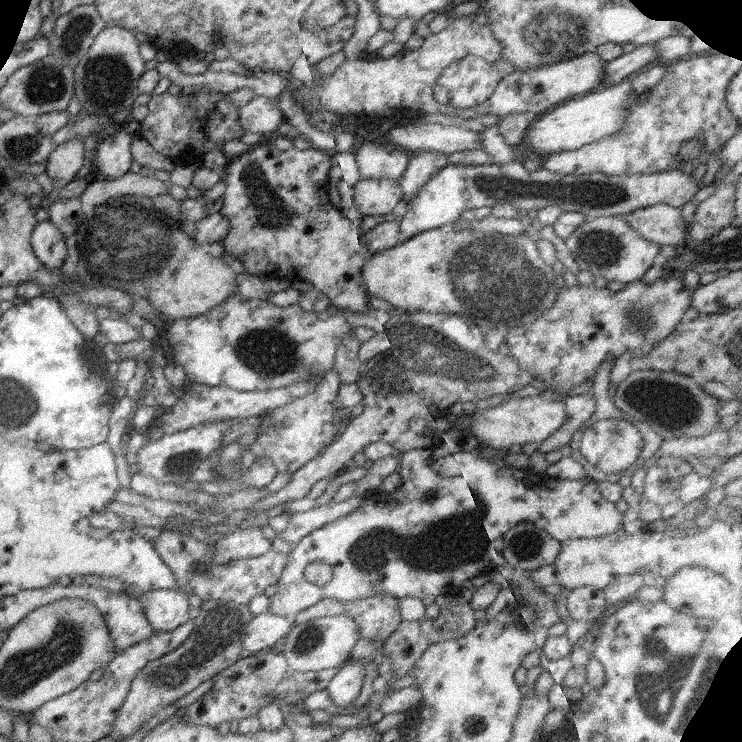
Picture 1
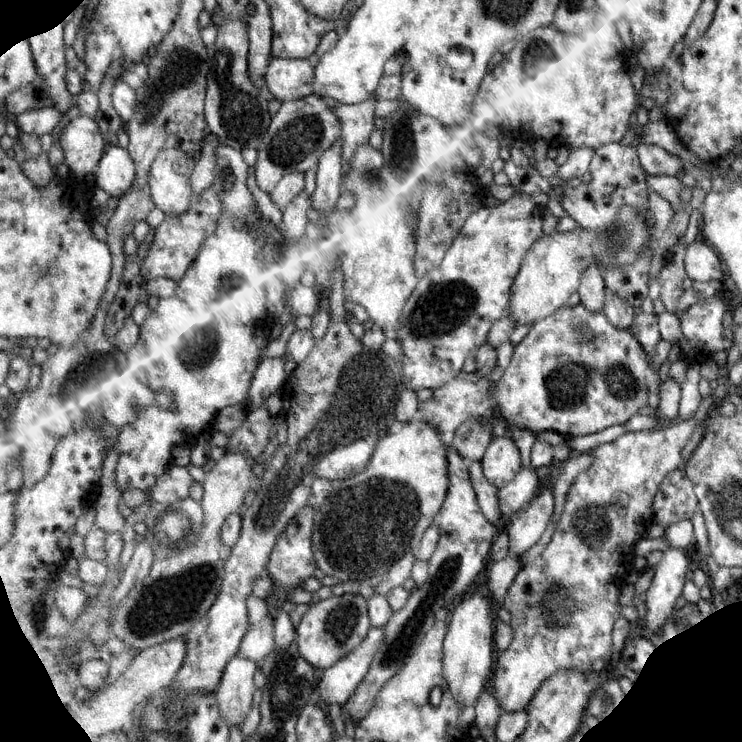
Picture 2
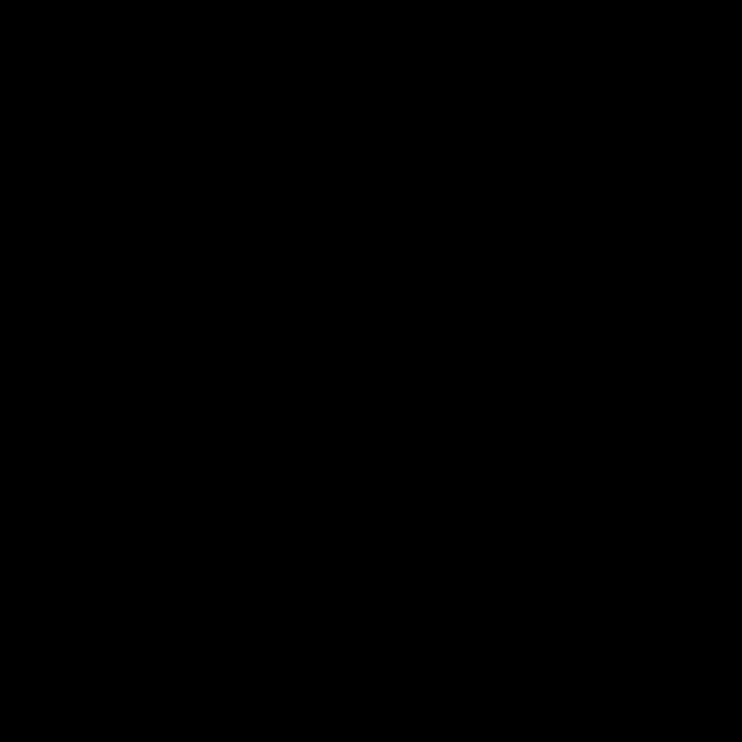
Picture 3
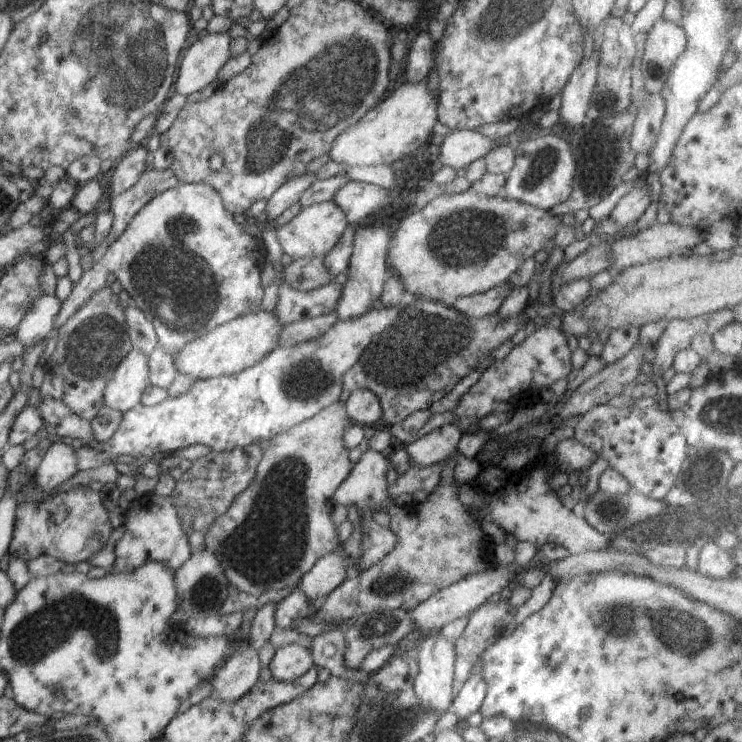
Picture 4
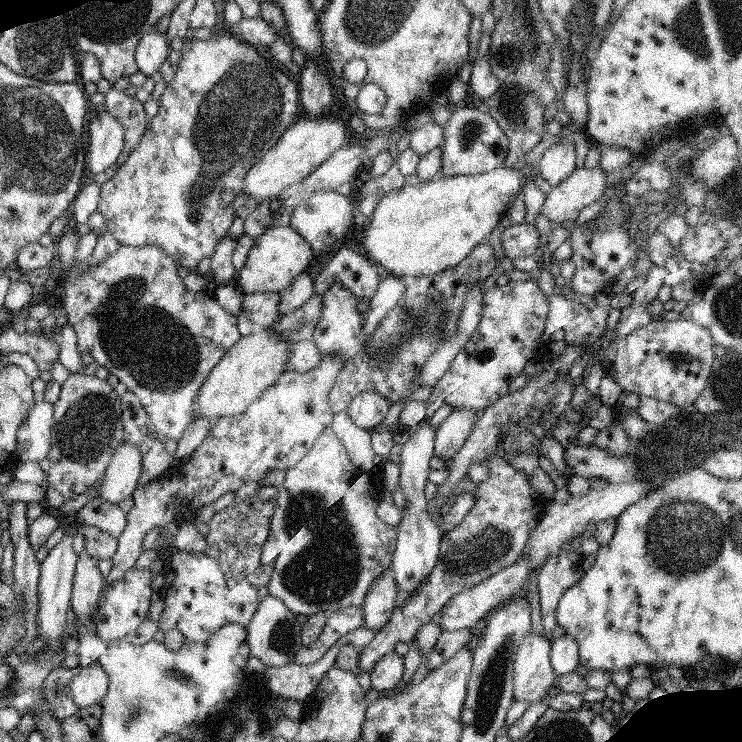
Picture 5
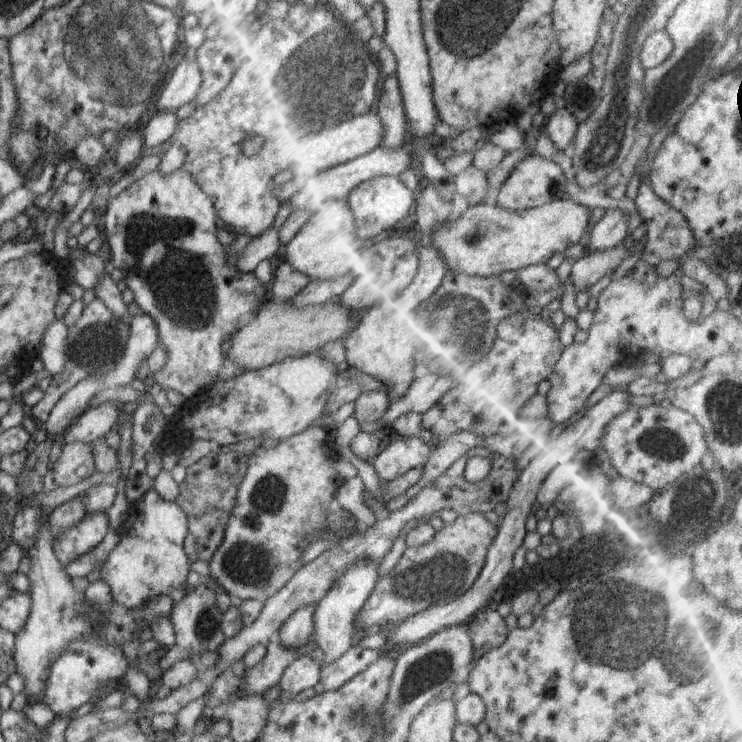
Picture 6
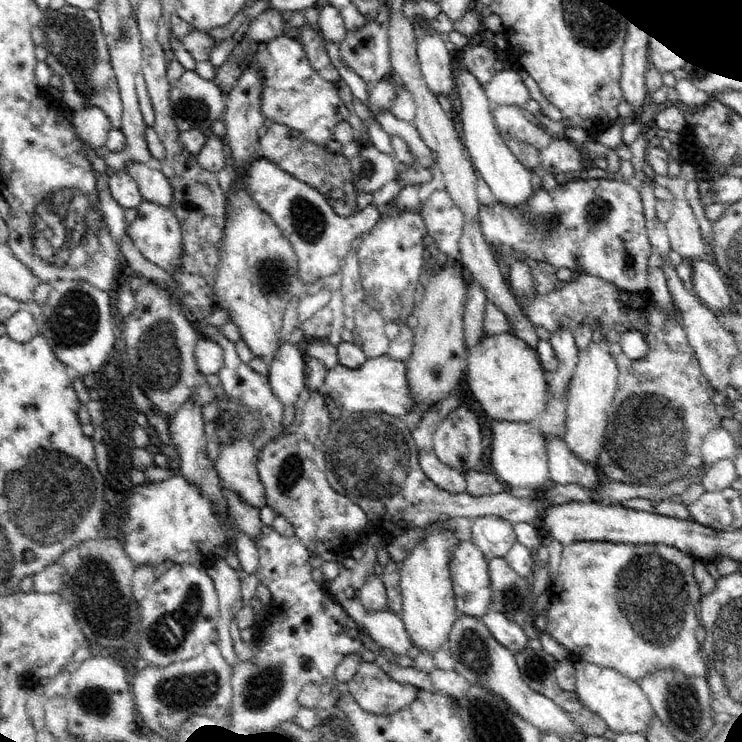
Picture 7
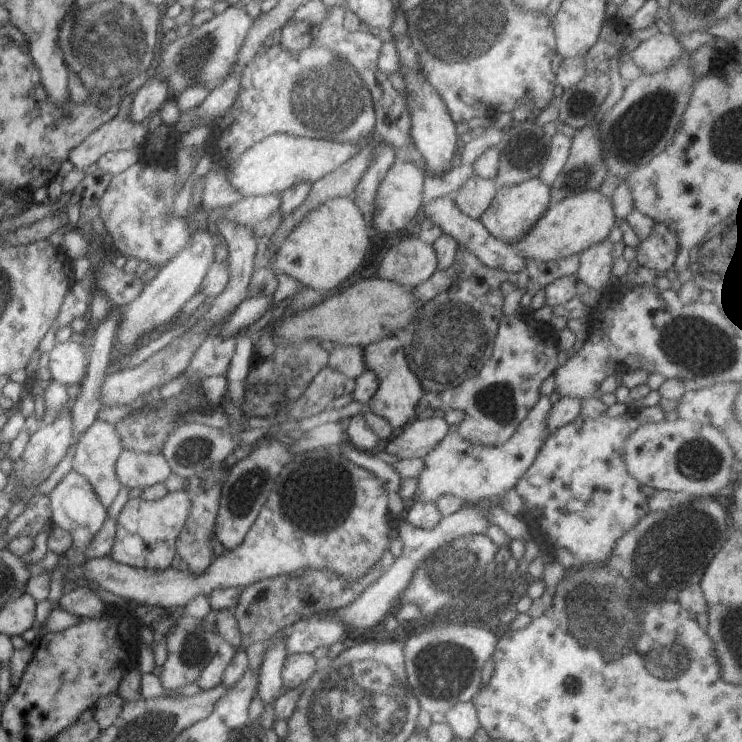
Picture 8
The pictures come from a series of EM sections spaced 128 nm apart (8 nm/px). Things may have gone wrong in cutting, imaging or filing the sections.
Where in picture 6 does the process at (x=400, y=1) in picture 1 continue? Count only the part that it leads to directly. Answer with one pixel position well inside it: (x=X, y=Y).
(x=185, y=79)

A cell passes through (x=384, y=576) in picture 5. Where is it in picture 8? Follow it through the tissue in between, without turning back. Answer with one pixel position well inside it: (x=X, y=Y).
(x=269, y=683)

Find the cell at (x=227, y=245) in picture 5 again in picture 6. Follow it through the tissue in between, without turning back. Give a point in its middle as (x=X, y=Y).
(x=265, y=246)

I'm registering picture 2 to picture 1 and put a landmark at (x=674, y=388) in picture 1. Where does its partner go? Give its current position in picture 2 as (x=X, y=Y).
(x=186, y=610)

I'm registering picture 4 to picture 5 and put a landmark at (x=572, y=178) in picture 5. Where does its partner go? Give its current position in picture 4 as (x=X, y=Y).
(x=628, y=239)

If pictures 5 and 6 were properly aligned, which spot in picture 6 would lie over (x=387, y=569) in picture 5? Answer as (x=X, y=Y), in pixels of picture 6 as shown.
(x=325, y=573)

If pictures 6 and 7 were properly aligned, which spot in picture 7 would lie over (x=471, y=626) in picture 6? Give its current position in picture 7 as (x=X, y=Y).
(x=103, y=363)

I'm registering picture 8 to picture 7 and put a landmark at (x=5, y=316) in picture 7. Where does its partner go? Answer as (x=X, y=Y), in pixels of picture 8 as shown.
(x=462, y=730)

